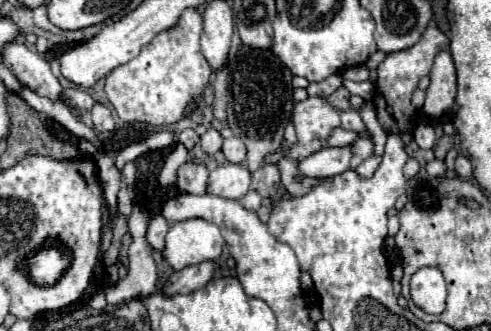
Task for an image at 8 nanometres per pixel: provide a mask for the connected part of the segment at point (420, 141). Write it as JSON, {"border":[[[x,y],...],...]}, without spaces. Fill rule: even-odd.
{"border":[[[420,122],[416,128],[414,128],[414,140],[420,148],[424,150],[430,150],[436,142],[436,134],[434,134],[434,126],[430,122]]]}

